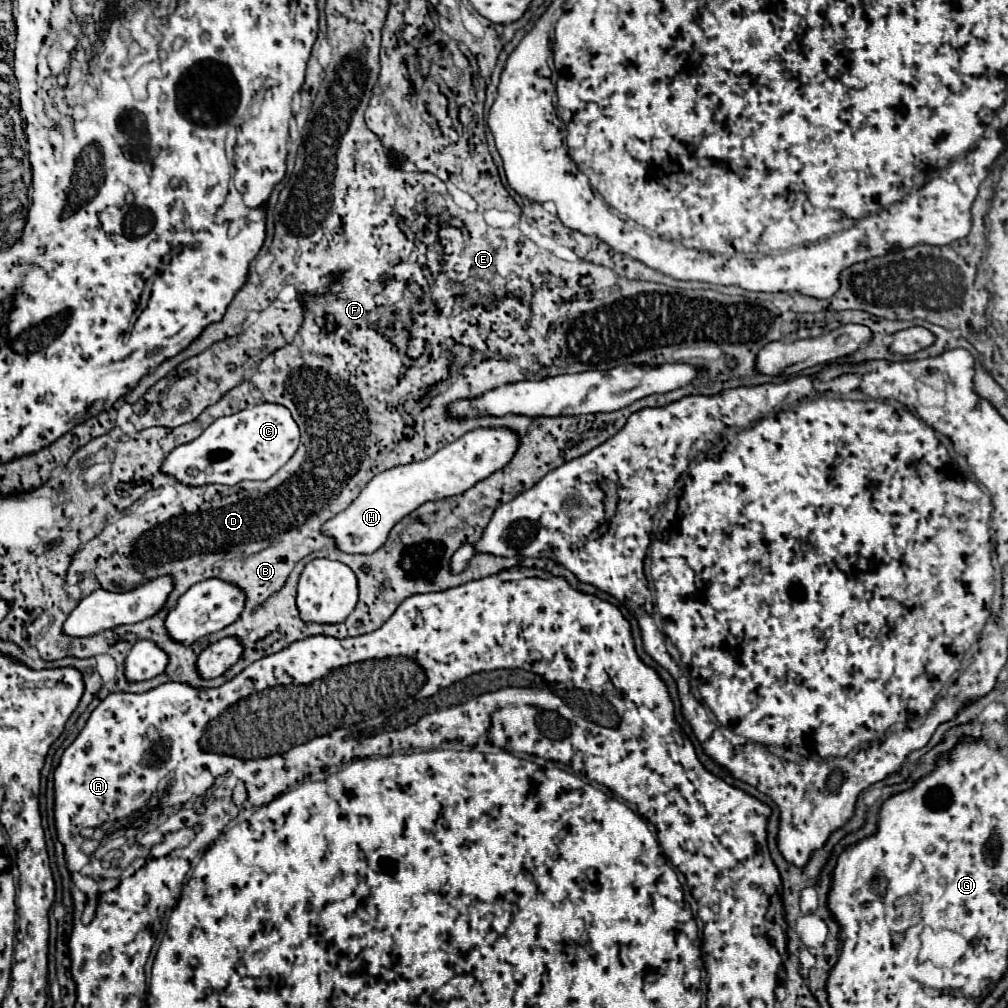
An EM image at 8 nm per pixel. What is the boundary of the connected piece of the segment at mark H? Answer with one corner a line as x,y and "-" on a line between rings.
510,427
472,429
424,461
398,465
378,473
346,511
326,523
324,533
334,537
336,545
346,553
374,553
386,543
390,529
406,515
428,501
460,495
478,481
500,471
512,461
518,445
520,435

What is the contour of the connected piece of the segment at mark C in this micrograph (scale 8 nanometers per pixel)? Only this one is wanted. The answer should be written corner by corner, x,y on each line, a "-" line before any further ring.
260,403
248,409
242,409
234,415
226,415
216,419
198,439
176,447
164,461
162,471
168,475
174,475
184,485
210,485
210,483
222,483
222,485
236,485
244,479
270,479
286,461
294,455
300,443
300,431
296,421
292,419
290,411
284,405
276,403

